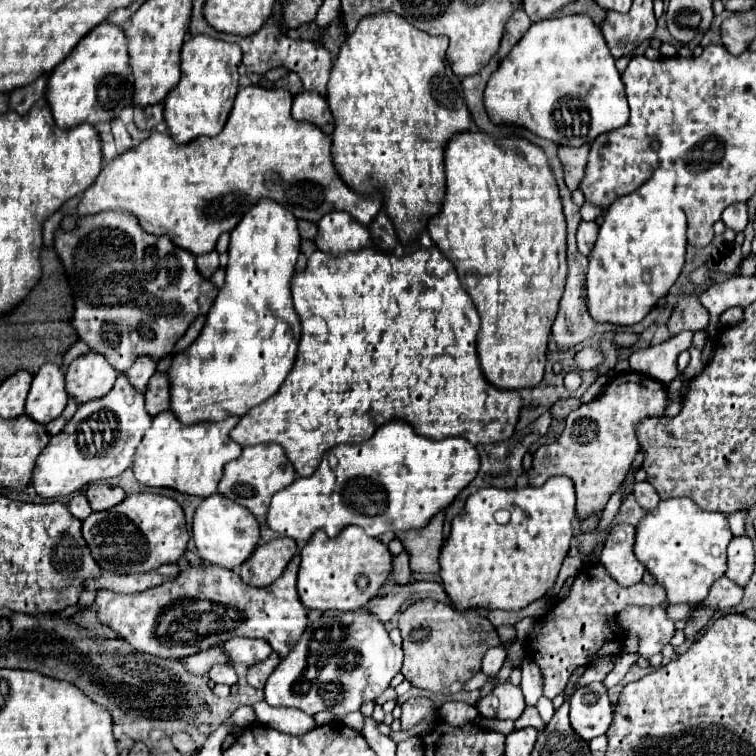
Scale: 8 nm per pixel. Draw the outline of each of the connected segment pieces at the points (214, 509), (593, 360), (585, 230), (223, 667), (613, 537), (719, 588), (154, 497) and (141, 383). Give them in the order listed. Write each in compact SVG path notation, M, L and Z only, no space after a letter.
M213 494L205 498L193 518L193 540L199 556L205 562L211 562L221 568L237 568L241 566L259 544L259 522L257 518L243 506L223 498L221 494Z
M584 348L574 357L579 370L592 370L604 362L604 354L600 348Z
M581 222L579 224L577 246L579 246L579 252L583 256L589 256L589 252L593 250L593 244L597 240L597 232L599 232L599 226L595 222Z
M215 664L215 668L209 668L209 678L213 682L227 684L227 686L237 684L237 674L235 674L235 668L231 664Z
M615 524L601 552L601 564L623 586L641 582L641 576L645 572L643 564L635 558L633 544L635 544L635 526Z
M721 576L713 584L709 596L705 598L705 606L711 606L715 610L729 610L729 608L735 608L735 604L741 602L741 596L743 596L743 588L737 586L727 576Z
M131 494L105 512L93 512L83 520L83 538L95 562L107 572L139 574L177 562L189 542L187 520L181 506L161 494Z
M141 356L135 360L135 364L127 372L123 372L123 376L127 376L127 380L131 380L131 386L135 386L137 392L145 392L149 378L155 374L155 366L157 366L155 360Z

